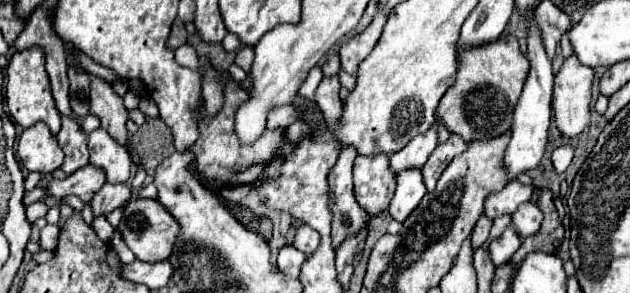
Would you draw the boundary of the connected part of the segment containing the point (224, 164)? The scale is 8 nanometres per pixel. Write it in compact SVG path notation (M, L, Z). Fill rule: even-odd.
M229 78L227 86L225 86L225 106L223 106L223 110L211 120L207 116L203 116L203 110L199 112L199 140L193 146L193 154L197 158L197 172L203 174L207 180L223 182L227 188L245 186L247 182L259 180L265 166L275 158L275 152L281 146L281 140L285 136L283 128L267 130L259 138L259 142L255 142L251 146L241 146L235 138L235 132L233 132L233 114L235 114L235 108L245 100L245 96L247 96L247 92L243 92L237 86L237 82L233 82Z

